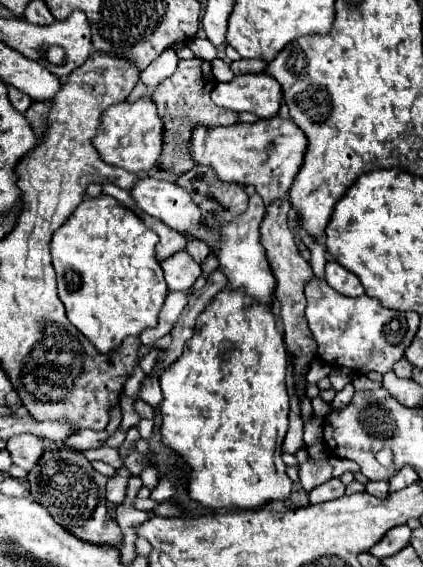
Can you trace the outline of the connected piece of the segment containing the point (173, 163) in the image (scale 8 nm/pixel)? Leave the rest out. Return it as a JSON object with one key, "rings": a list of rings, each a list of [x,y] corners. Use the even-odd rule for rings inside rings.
{"rings":[[[199,58],[193,60],[179,60],[179,66],[173,76],[165,78],[153,92],[153,102],[157,104],[159,116],[165,124],[163,134],[163,152],[159,158],[159,168],[169,170],[175,176],[181,176],[183,172],[191,170],[195,162],[189,158],[189,130],[199,124],[217,124],[217,126],[231,126],[237,122],[237,112],[219,108],[211,102],[211,90],[215,86],[215,76],[211,72],[211,64]]]}

